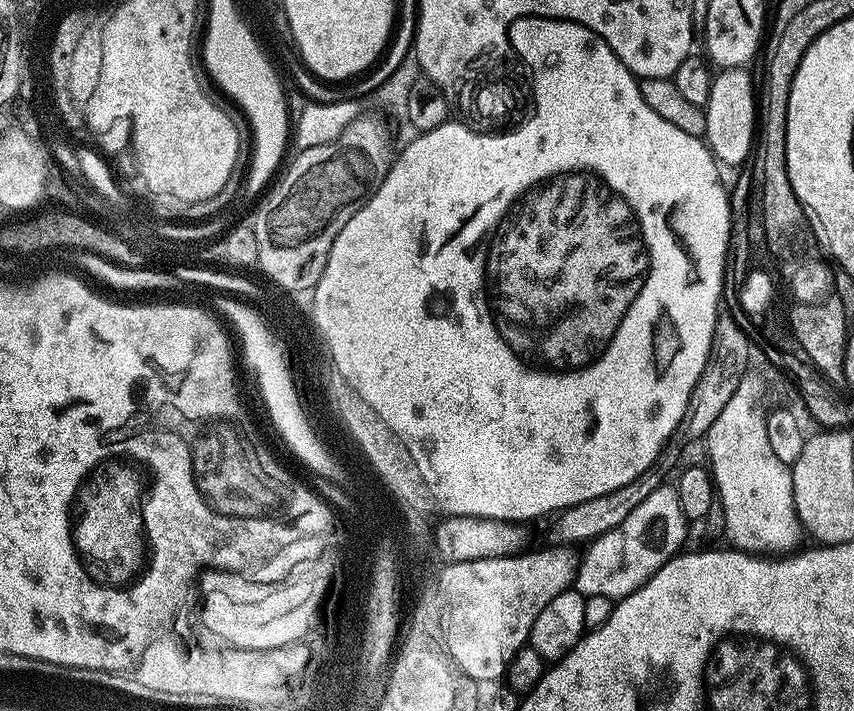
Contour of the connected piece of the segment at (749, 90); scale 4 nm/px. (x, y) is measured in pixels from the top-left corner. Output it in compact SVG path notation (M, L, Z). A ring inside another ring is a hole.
M747 67L725 68L717 71L711 81L708 102L704 108L706 130L703 139L721 165L743 165L751 157L748 155L754 152L754 141L758 136L758 96L748 71Z

